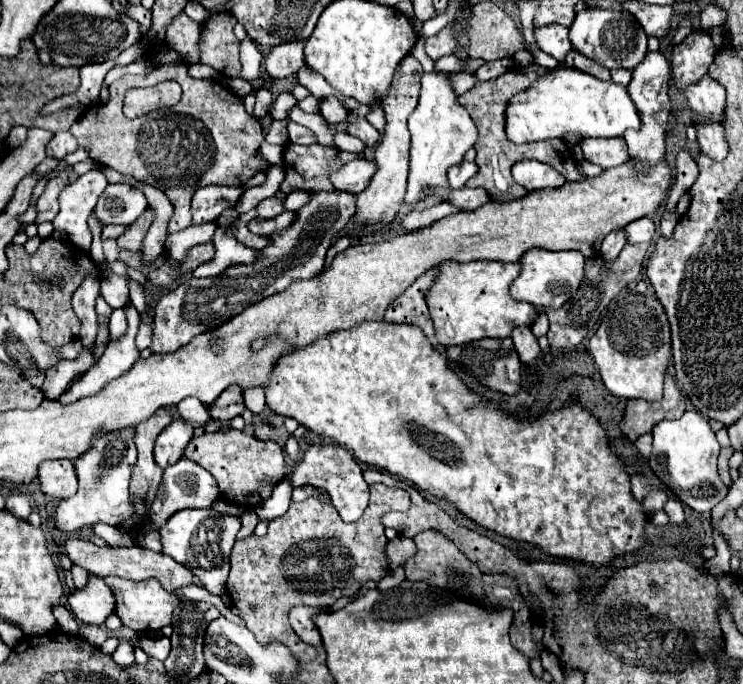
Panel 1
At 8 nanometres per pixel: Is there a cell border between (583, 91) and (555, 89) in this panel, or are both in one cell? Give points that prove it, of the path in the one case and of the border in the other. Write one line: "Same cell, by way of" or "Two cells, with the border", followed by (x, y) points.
Same cell, by way of (570, 95)

